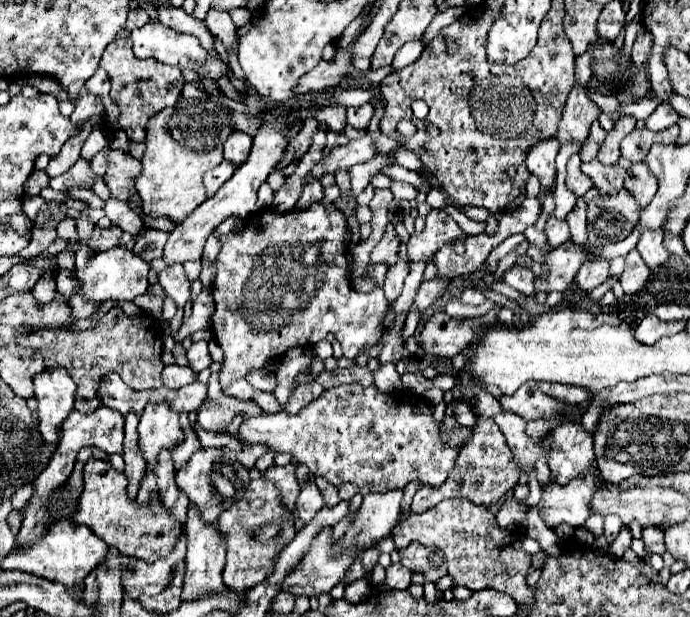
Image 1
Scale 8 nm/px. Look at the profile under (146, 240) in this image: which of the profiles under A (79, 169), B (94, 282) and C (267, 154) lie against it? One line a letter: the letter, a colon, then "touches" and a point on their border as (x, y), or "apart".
A: apart
B: touches (140, 255)
C: touches (164, 245)

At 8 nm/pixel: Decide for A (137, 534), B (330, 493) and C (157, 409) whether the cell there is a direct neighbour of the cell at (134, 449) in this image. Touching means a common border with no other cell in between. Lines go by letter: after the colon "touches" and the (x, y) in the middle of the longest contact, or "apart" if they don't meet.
A: touches (126, 487)
B: apart
C: touches (139, 444)

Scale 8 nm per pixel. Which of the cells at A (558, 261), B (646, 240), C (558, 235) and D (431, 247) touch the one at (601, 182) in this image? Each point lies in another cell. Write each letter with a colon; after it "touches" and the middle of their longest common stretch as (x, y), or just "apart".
A: apart
B: apart
C: apart
D: apart

